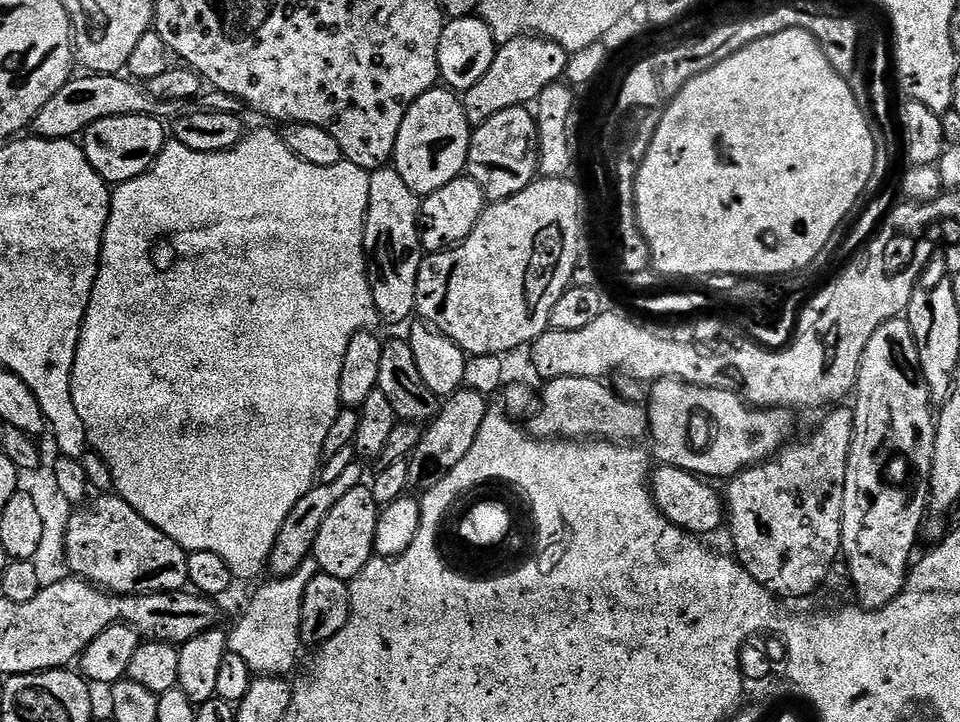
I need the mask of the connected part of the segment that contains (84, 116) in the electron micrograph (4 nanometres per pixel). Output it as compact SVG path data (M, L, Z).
M83 75L69 80L62 86L62 90L58 90L58 94L54 94L54 98L50 98L50 102L46 102L46 106L42 106L39 114L32 119L31 135L41 136L44 140L70 140L94 126L94 122L102 122L102 118L154 116L161 122L172 122L181 115L181 101L154 98L145 87L123 75Z

